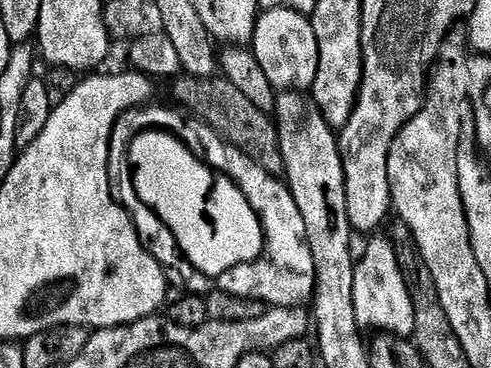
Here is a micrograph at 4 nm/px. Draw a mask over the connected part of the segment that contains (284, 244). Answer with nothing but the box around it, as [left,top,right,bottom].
[201,128,314,307]

